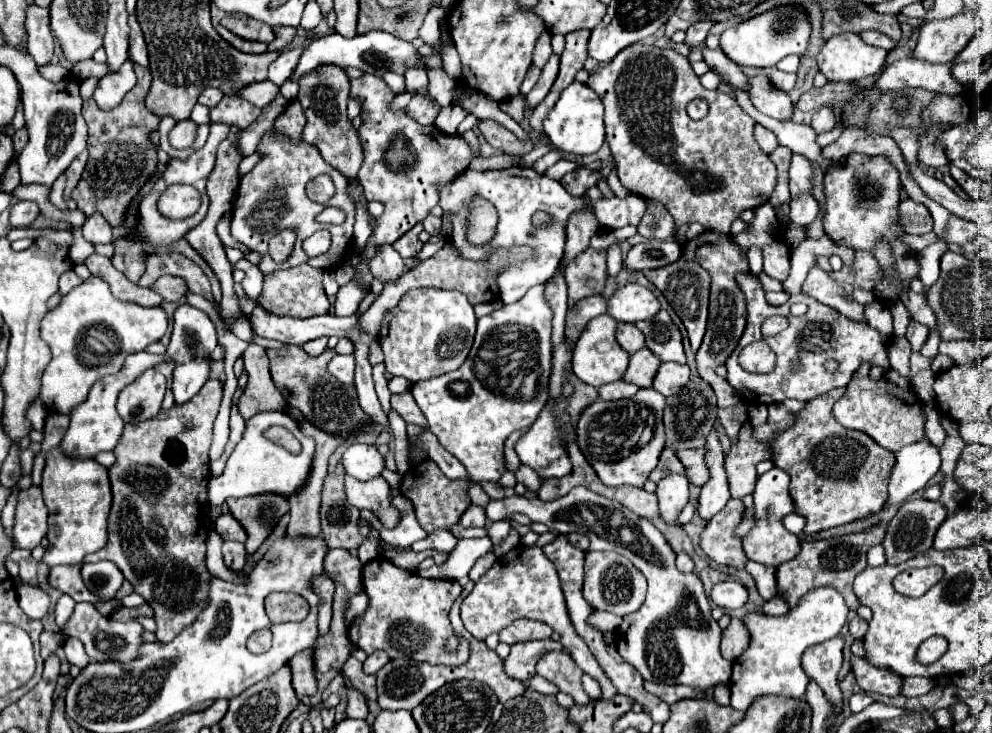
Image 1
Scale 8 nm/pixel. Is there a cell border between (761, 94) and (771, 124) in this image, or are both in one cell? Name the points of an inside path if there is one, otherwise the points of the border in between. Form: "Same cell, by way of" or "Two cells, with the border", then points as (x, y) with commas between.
Two cells, with the border (749, 93), (749, 99), (752, 101), (752, 104), (762, 114), (776, 120), (791, 120)

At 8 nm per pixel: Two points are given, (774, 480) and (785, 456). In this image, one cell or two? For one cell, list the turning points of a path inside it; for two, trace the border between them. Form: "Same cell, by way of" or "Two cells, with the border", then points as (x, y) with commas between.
Two cells, with the border (774, 467), (781, 468), (790, 475), (789, 491), (796, 513)

